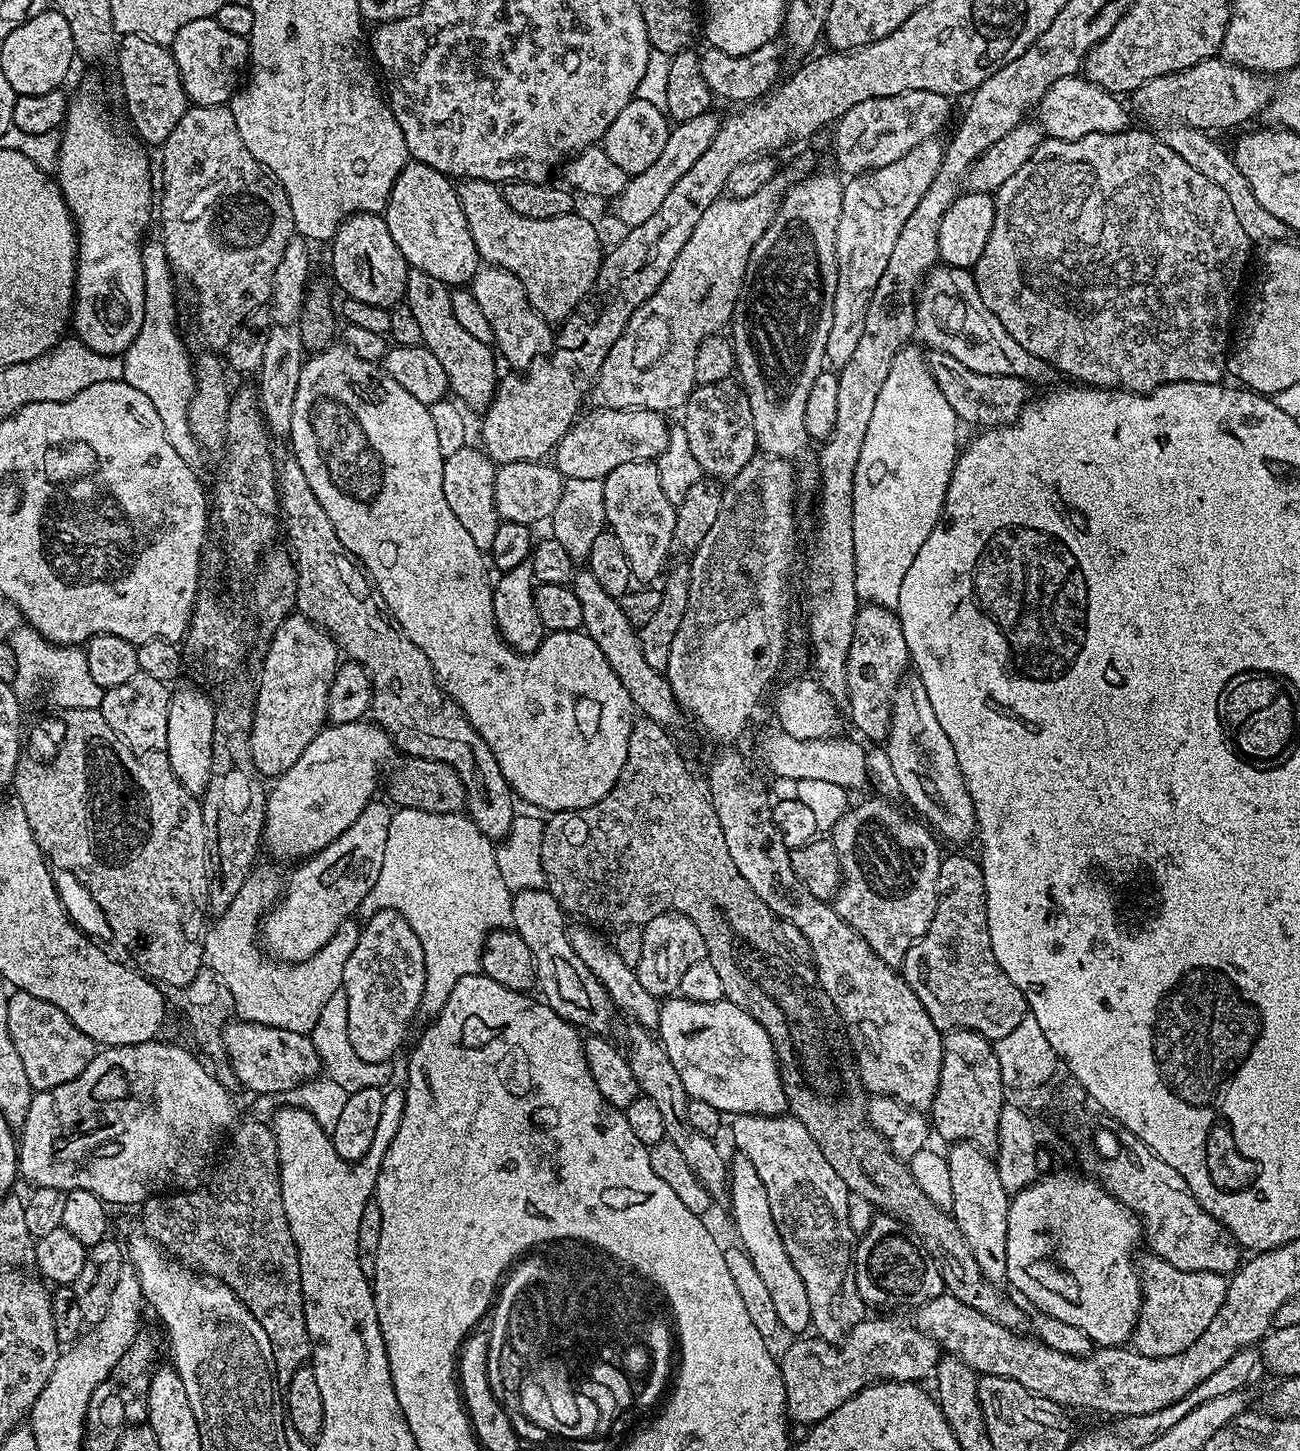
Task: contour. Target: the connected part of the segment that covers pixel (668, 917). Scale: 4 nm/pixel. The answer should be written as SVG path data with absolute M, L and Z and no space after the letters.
M667 912L642 928L642 958L638 958L635 971L642 987L657 998L668 998L679 993L680 983L694 962L707 960L706 942L702 938L702 930L677 912Z

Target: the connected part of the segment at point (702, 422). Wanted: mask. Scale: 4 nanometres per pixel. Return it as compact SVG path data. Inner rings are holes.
M729 378L722 382L710 382L692 389L688 402L682 409L684 421L682 427L690 442L690 450L698 461L701 473L707 474L717 482L733 480L758 455L756 435L754 434L754 417L750 414L750 402L746 398L743 387L735 379Z

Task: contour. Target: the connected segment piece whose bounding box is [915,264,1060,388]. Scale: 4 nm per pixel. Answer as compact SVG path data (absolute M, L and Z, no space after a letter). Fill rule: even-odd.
M944 264L928 273L925 284L917 293L915 333L927 349L948 354L978 374L1016 377L1034 388L1051 387L1060 378L1052 364L1030 354L1011 338L998 316L982 301L976 277L969 269Z

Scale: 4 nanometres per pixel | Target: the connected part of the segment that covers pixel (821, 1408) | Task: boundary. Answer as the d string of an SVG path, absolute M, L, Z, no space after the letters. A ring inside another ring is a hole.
M865 1318L859 1324L853 1326L846 1339L839 1346L833 1346L827 1340L811 1338L796 1338L784 1352L784 1357L779 1357L778 1363L782 1382L786 1386L786 1402L788 1403L788 1415L793 1421L796 1420L803 1426L811 1426L824 1420L842 1406L854 1394L858 1394L871 1384L881 1382L895 1382L906 1384L909 1382L924 1382L924 1379L931 1377L942 1359L942 1349L935 1340L926 1332L919 1332L915 1326L908 1328L895 1328L888 1320L871 1320Z

